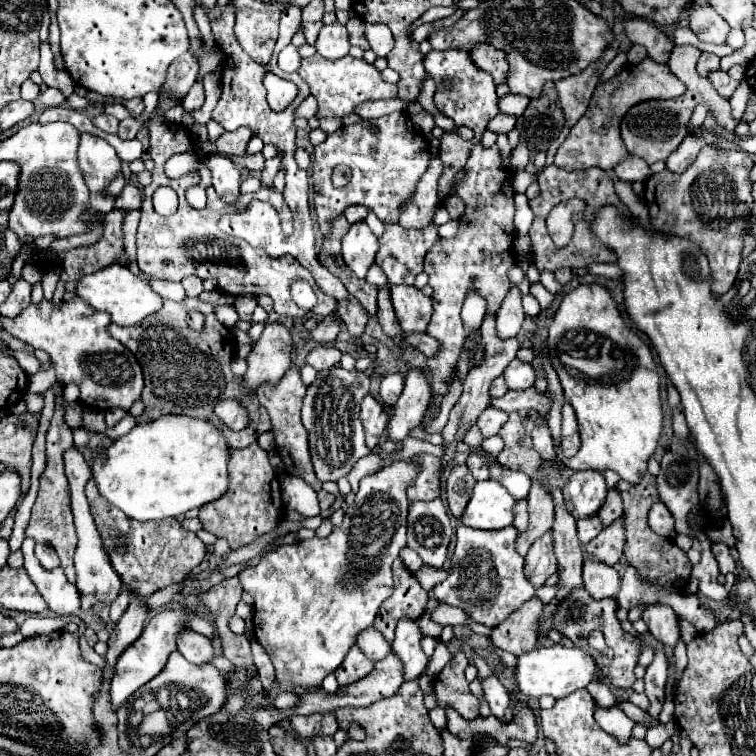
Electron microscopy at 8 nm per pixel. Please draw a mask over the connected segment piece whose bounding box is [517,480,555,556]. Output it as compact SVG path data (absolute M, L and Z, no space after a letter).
M543 480L535 482L529 492L529 528L523 536L517 538L517 552L521 556L527 554L529 546L541 538L547 530L553 526L553 500L549 494L549 488Z

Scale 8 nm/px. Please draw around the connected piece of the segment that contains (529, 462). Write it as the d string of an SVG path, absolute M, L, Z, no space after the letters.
M517 412L509 414L509 420L499 430L499 436L505 442L505 448L497 456L501 466L509 470L521 470L527 476L535 476L541 472L541 456L537 456L537 452L533 450L531 438L525 434Z

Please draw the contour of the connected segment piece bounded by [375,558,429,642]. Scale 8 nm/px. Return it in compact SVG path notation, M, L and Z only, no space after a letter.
M397 558L393 562L393 576L395 576L395 590L393 594L381 604L381 610L375 618L375 628L391 642L395 636L395 626L401 618L419 618L427 606L427 592L421 588L417 578L403 566Z

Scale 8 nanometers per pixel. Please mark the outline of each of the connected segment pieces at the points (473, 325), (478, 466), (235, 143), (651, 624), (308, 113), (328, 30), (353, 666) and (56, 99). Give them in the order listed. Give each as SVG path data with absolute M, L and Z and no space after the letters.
M471 292L463 304L463 310L461 310L461 316L465 320L465 326L467 330L477 330L479 324L483 322L483 316L485 316L485 300L477 296L477 292Z
M471 452L467 458L467 466L475 480L489 480L489 456L479 456L477 452Z
M233 130L233 132L225 132L215 144L209 146L209 142L201 144L201 148L205 152L211 152L211 150L219 150L219 152L225 152L229 156L243 156L247 152L247 144L249 140L253 138L253 130Z
M651 604L643 612L643 620L647 622L647 628L649 628L651 636L655 640L663 642L665 646L675 648L677 642L681 640L677 616L675 616L671 606L667 606L667 604Z
M307 96L307 100L299 106L297 110L297 116L305 116L305 118L311 118L315 112L318 111L318 103L313 96Z
M333 22L329 26L323 26L317 38L317 52L329 60L337 60L349 54L349 36L347 28L339 22Z
M353 646L347 654L347 658L343 660L343 664L339 666L339 670L335 672L337 676L337 682L339 686L347 686L347 684L353 684L361 678L365 678L371 670L373 670L375 662L369 660L361 650L359 646Z
M49 88L49 90L45 90L43 94L41 94L41 98L43 98L43 106L45 108L51 108L51 106L59 106L59 104L63 104L65 102L65 98L63 98L63 94L59 94L55 88Z

